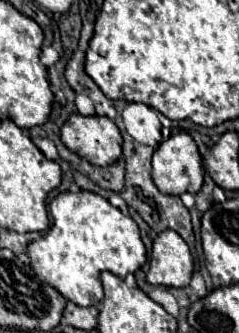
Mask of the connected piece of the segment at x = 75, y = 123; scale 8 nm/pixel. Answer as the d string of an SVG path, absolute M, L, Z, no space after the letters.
M72 113L62 127L62 143L70 151L80 155L82 159L90 161L92 165L100 165L100 167L112 165L122 155L122 135L120 135L116 123L104 115L86 117L80 113Z

